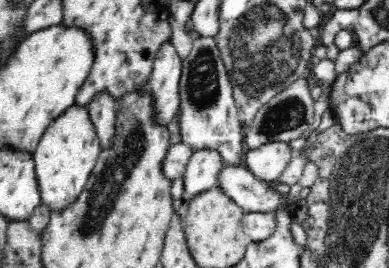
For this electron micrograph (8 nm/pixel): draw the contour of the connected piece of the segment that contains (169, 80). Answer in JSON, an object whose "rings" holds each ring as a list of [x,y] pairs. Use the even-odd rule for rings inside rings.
{"rings":[[[168,39],[158,48],[148,79],[156,106],[156,120],[160,124],[168,125],[180,106],[181,73],[182,58],[178,55],[174,43]]]}

